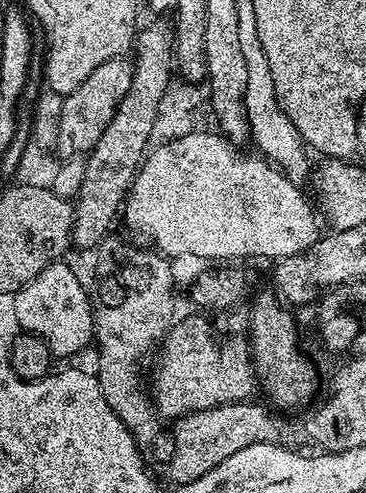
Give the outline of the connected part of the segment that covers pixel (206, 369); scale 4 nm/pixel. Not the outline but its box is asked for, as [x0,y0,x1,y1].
[159,313,256,419]

